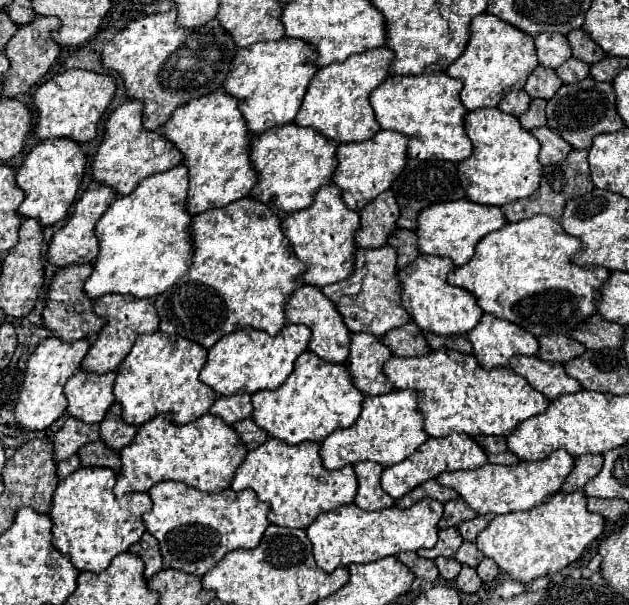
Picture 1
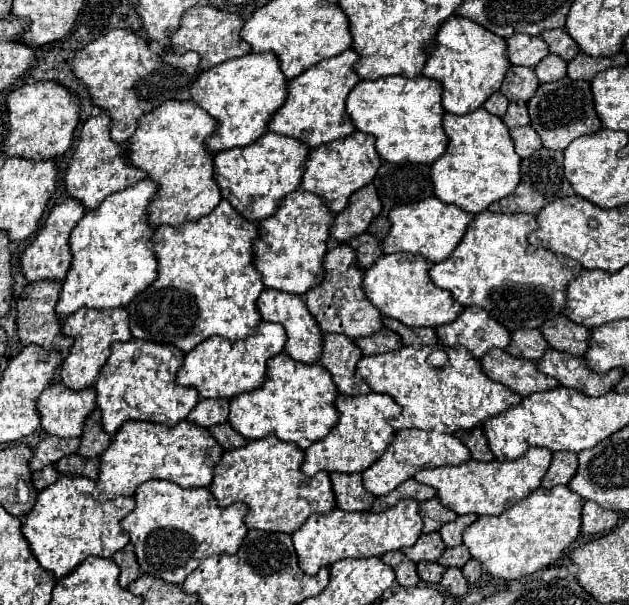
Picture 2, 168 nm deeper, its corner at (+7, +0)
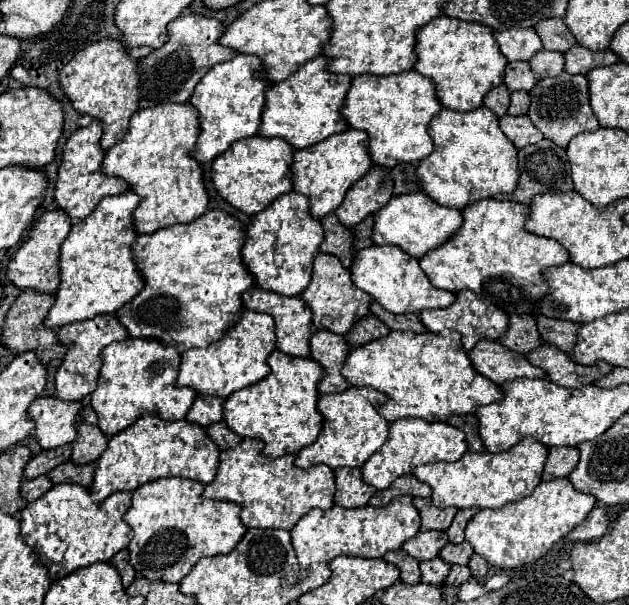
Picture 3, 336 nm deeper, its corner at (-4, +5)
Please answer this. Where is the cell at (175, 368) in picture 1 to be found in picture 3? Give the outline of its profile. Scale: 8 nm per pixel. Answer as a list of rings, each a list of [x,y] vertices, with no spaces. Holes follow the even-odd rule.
[[[126,338],[124,342],[112,342],[102,352],[102,368],[98,376],[98,388],[90,394],[92,408],[98,414],[98,428],[106,436],[114,436],[128,428],[142,414],[156,414],[164,420],[180,420],[194,404],[196,392],[192,388],[178,388],[178,364],[180,352],[174,346],[146,338]]]

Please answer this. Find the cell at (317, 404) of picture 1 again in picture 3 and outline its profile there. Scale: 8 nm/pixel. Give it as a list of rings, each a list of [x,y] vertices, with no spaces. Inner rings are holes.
[[[274,350],[268,358],[270,374],[254,386],[242,388],[230,394],[224,402],[224,422],[226,426],[242,438],[258,438],[264,442],[262,454],[284,456],[294,454],[300,448],[312,444],[322,428],[322,416],[316,408],[318,392],[316,380],[320,378],[320,364],[310,358],[288,356],[280,350]]]

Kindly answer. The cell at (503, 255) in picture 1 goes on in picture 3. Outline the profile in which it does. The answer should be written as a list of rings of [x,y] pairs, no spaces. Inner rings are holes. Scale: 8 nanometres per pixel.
[[[494,198],[478,200],[468,204],[468,208],[462,210],[464,222],[456,230],[450,240],[432,252],[428,252],[424,258],[420,258],[420,268],[428,276],[428,280],[442,290],[448,292],[460,292],[460,290],[472,290],[482,300],[496,304],[500,310],[510,314],[530,314],[534,310],[534,304],[548,292],[548,286],[544,284],[542,270],[548,266],[560,266],[568,262],[568,252],[550,238],[540,238],[536,234],[530,234],[524,230],[524,222],[528,220],[528,206],[520,202],[500,202]]]

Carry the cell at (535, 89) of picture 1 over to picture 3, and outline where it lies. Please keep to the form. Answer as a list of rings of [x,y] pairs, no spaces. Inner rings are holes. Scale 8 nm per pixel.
[[[508,62],[504,70],[504,84],[510,92],[516,90],[530,90],[536,84],[536,74],[530,70],[528,62]]]

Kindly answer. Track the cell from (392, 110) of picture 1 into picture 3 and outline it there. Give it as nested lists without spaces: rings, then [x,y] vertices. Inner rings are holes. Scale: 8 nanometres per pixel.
[[[408,70],[402,74],[390,74],[390,76],[356,76],[352,78],[352,88],[346,94],[344,108],[340,114],[344,114],[344,120],[350,128],[368,132],[368,154],[374,164],[394,168],[400,162],[418,162],[424,156],[432,152],[432,138],[428,136],[428,122],[440,112],[440,102],[436,98],[434,84],[420,76],[416,70]]]

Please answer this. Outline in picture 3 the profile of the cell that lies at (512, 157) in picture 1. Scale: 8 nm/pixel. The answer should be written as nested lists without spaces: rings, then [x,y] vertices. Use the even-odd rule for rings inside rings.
[[[482,106],[470,112],[454,112],[454,110],[442,108],[442,112],[438,112],[432,118],[428,134],[434,140],[434,152],[416,164],[416,178],[422,186],[422,192],[434,202],[438,202],[440,206],[462,210],[466,204],[474,200],[492,198],[498,192],[512,192],[512,188],[516,188],[516,180],[518,180],[516,152],[518,150],[510,140],[504,138],[504,132],[498,128],[498,118],[488,108]]]

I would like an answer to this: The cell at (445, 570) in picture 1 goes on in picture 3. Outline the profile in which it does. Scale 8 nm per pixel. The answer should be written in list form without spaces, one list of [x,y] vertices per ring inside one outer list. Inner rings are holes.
[[[432,558],[426,562],[420,562],[420,572],[422,572],[422,582],[440,586],[450,572],[450,564],[440,558]]]

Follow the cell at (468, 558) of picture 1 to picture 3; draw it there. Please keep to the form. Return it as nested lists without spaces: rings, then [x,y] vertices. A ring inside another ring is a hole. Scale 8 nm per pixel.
[[[462,542],[462,544],[446,544],[440,550],[440,558],[448,564],[468,564],[470,556],[474,554],[470,542]]]

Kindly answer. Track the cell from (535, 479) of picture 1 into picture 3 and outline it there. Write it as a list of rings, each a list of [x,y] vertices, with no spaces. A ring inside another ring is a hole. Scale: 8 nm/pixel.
[[[522,440],[508,452],[466,452],[458,462],[432,462],[416,466],[412,476],[432,488],[432,502],[438,508],[502,508],[508,502],[522,500],[542,480],[542,468],[548,456],[548,448],[536,440]]]

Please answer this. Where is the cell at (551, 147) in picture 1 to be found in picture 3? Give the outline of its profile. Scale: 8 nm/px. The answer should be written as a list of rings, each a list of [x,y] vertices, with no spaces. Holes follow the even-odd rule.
[[[506,114],[506,116],[500,116],[498,122],[500,122],[502,132],[508,136],[508,140],[516,148],[524,148],[526,144],[536,144],[544,138],[542,132],[532,126],[528,116],[510,116],[510,114]]]

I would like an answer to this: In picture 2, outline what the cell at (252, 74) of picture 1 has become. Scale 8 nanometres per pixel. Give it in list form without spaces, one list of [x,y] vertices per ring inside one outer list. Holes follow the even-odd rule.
[[[247,53],[245,57],[223,61],[201,73],[191,87],[191,99],[219,121],[215,135],[207,137],[207,147],[213,153],[245,147],[257,141],[269,127],[273,115],[287,99],[289,79],[281,73],[275,53]]]

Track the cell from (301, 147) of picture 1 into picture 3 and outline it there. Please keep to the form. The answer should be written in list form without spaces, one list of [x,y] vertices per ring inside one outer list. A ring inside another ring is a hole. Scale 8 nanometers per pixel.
[[[262,136],[244,138],[232,144],[232,148],[228,148],[212,162],[212,172],[210,172],[212,186],[236,210],[254,216],[262,212],[266,206],[270,206],[278,196],[292,190],[292,178],[290,178],[292,154],[294,148],[288,146],[286,140],[262,138]]]

